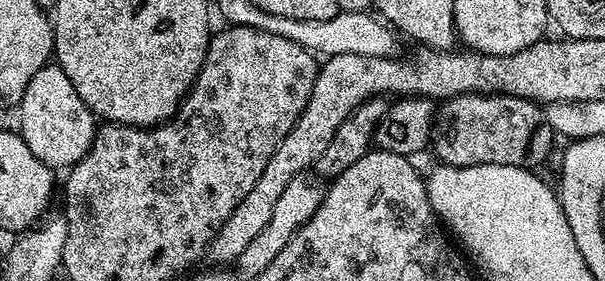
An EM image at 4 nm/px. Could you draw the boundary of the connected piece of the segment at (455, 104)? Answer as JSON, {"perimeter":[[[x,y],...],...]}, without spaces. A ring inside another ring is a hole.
{"perimeter":[[[465,93],[441,102],[436,113],[432,150],[444,165],[521,165],[536,167],[556,141],[543,106],[524,97]]]}

